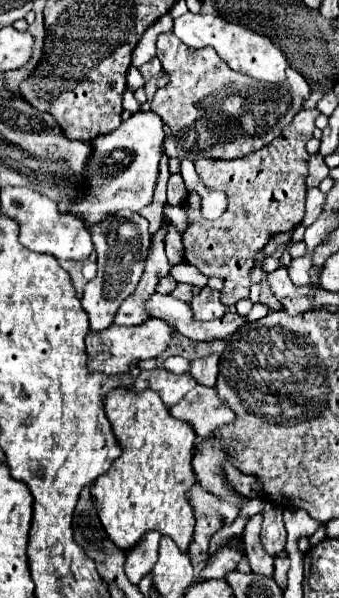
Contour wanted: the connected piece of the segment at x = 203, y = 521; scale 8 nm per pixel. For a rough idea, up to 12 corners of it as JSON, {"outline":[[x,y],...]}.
{"outline":[[203,491],[189,493],[197,519],[193,537],[207,553],[211,535],[231,525],[235,505]]}

